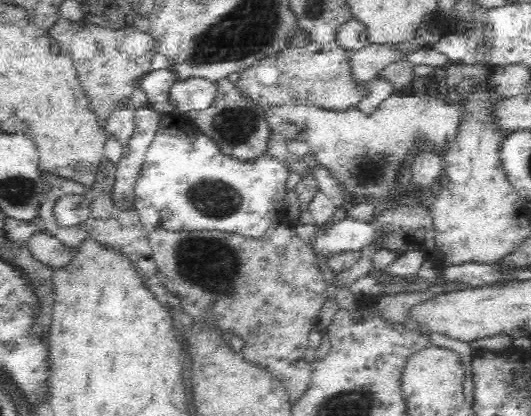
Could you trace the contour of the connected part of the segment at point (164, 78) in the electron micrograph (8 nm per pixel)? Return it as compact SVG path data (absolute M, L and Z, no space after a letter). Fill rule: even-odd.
M168 69L154 70L141 79L139 87L148 98L148 106L160 114L177 113L177 107L171 98L171 89L176 77Z

